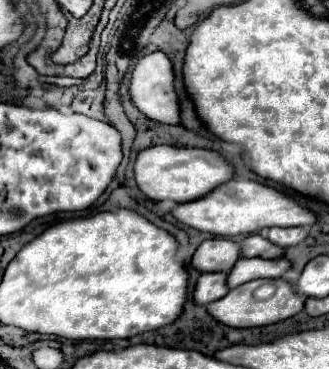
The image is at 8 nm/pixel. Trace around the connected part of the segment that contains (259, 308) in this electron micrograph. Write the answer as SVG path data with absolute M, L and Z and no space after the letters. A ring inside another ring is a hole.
M277 278L277 280L251 280L251 282L245 282L233 290L229 290L221 300L215 300L207 306L209 314L225 324L225 326L233 326L233 328L255 328L255 326L269 326L269 324L277 324L281 320L287 320L295 314L299 314L303 310L303 304L305 304L305 298L299 296L295 292L295 288L285 282L283 278ZM261 284L273 284L277 290L275 294L269 298L269 300L257 300L253 298L253 290Z

